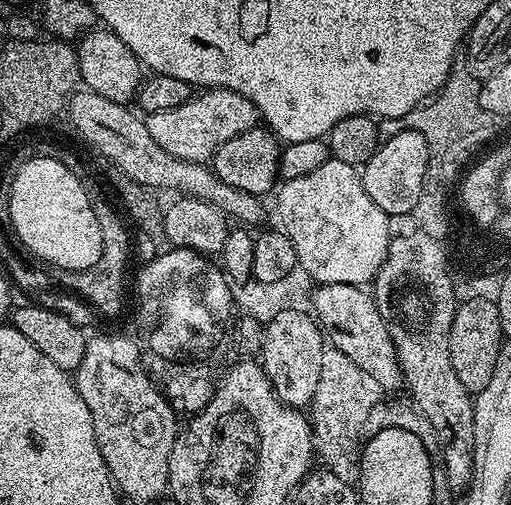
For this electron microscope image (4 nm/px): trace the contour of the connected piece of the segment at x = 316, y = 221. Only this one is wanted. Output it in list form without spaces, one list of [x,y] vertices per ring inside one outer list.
[[[328,160],[316,167],[312,175],[300,175],[300,179],[282,181],[277,193],[278,217],[282,220],[280,225],[292,239],[292,247],[296,247],[301,272],[306,272],[318,285],[348,283],[366,287],[373,282],[388,255],[392,240],[392,218],[380,211],[380,207],[376,207],[372,199],[368,199],[368,191],[364,191],[364,183],[355,166]]]

